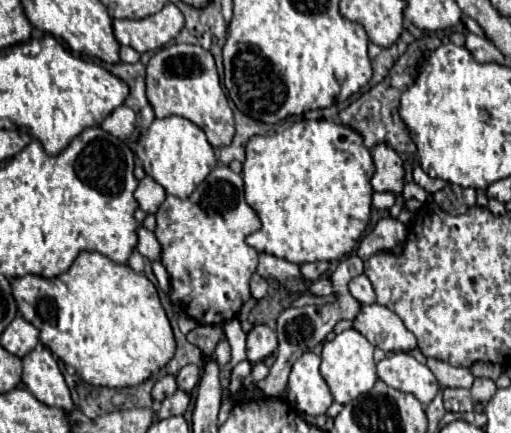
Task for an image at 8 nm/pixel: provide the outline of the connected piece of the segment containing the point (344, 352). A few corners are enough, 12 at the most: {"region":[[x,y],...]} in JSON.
{"region":[[357,330],[323,344],[321,376],[347,404],[377,382],[375,346]]}

